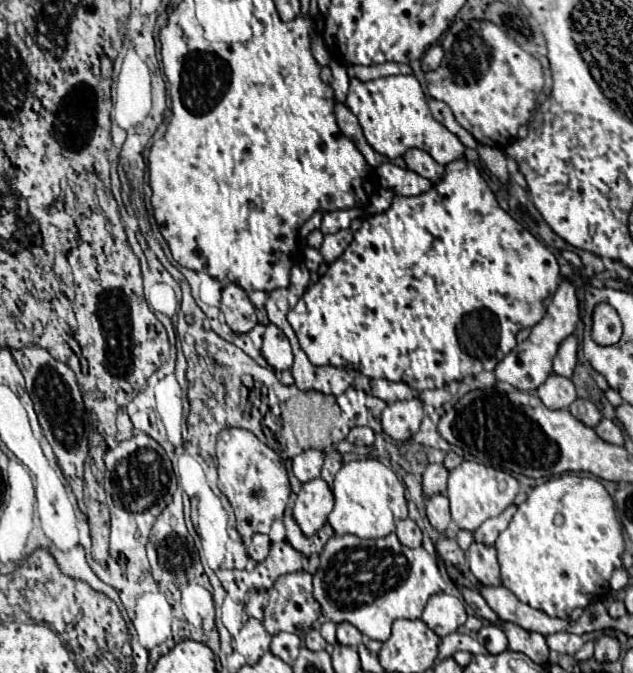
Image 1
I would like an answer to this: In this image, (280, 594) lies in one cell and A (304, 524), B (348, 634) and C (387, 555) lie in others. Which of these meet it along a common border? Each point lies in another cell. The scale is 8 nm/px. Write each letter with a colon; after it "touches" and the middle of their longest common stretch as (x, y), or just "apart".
A: apart
B: apart
C: touches (312, 593)

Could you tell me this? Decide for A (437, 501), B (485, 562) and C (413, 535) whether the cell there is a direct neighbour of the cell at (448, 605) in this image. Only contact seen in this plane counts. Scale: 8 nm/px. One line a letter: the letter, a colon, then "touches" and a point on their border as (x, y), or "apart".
A: apart
B: apart
C: apart

